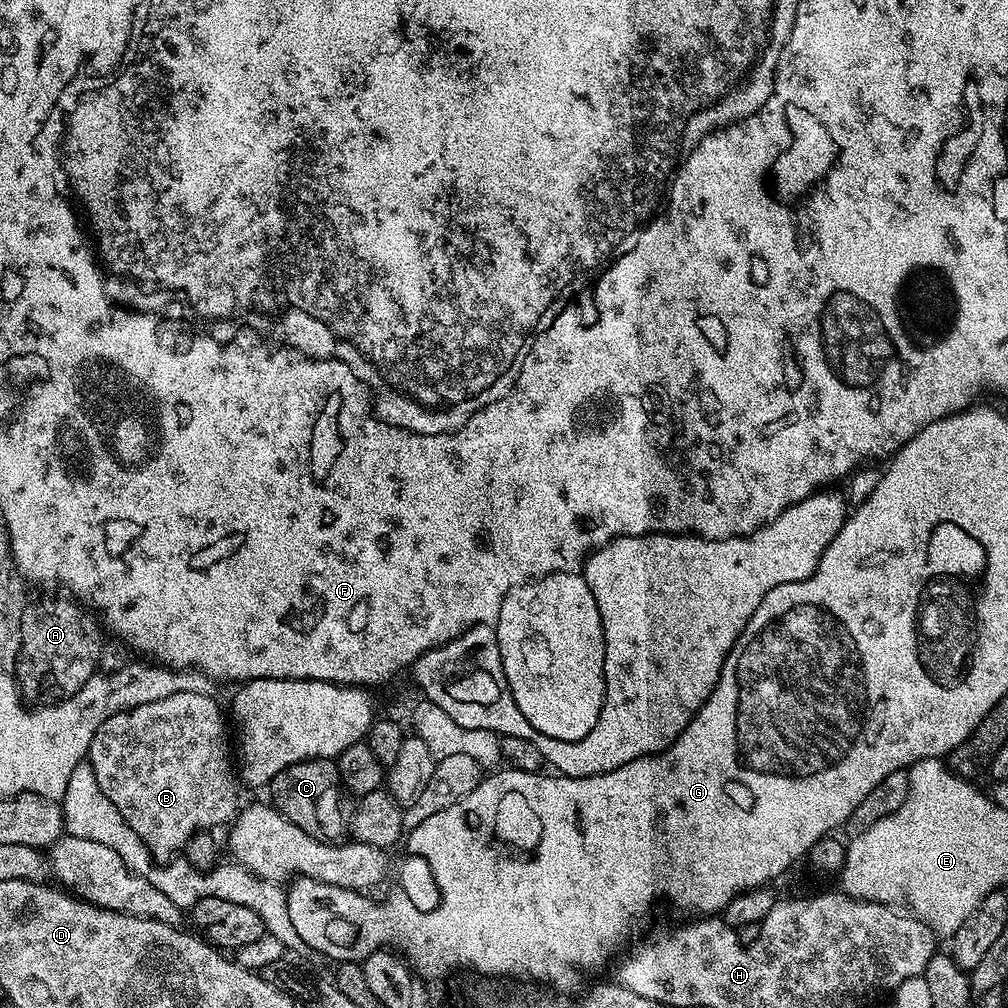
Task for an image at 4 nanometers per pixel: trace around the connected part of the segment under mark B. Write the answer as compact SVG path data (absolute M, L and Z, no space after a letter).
M189 692L170 694L158 702L119 712L106 718L88 743L86 763L94 770L102 794L118 806L130 830L142 838L148 853L157 862L167 862L183 853L196 832L215 829L215 824L227 825L238 811L238 772L233 761L232 764L228 761L234 756L230 747L230 728L224 725L225 709L223 712L216 705L214 696Z

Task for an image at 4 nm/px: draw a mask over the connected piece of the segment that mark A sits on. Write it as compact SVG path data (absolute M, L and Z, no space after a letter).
M67 598L68 600L36 600L25 603L21 616L21 650L20 656L16 660L14 667L14 679L17 688L20 690L20 695L28 702L55 702L64 699L65 696L72 696L78 691L90 677L97 675L98 668L96 663L100 660L100 632L102 633L101 625L98 623L97 617L85 605L77 602L75 599Z

